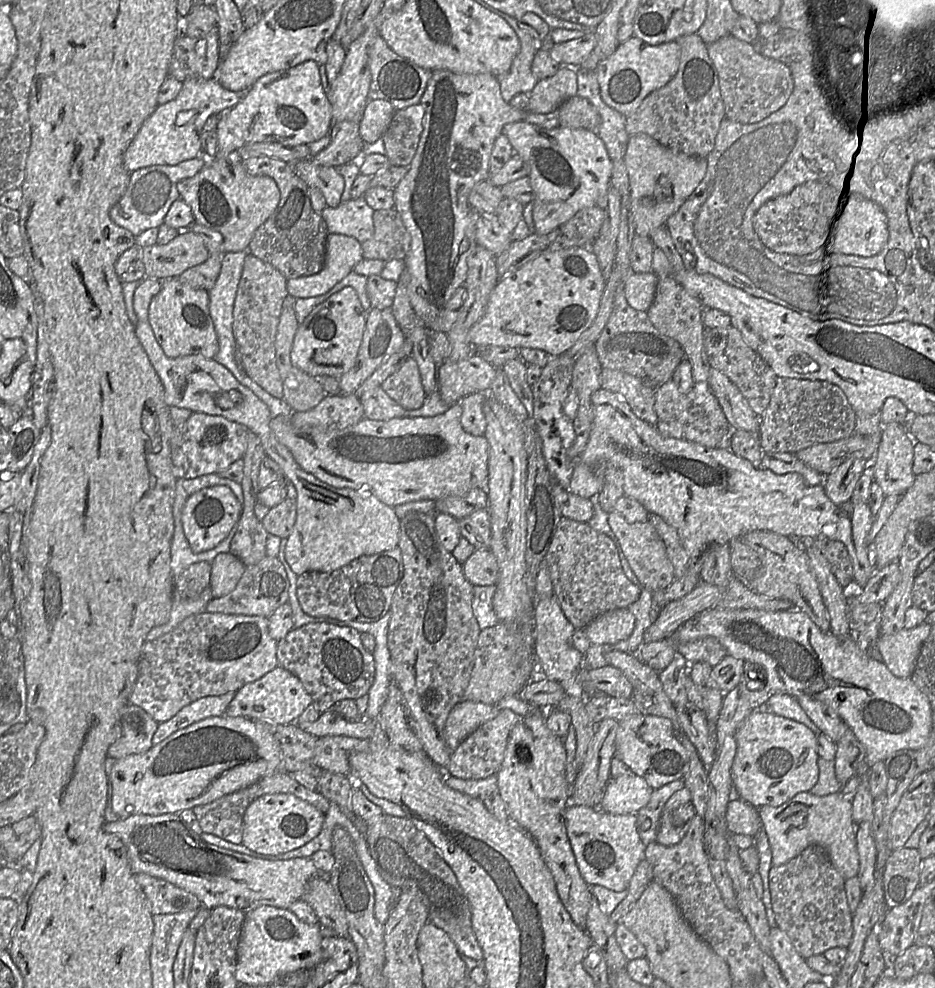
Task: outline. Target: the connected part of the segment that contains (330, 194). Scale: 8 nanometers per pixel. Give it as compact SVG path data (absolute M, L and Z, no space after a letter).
M311 158L296 161L293 167L302 180L322 193L327 207L335 208L342 203L345 179L334 167L314 164Z

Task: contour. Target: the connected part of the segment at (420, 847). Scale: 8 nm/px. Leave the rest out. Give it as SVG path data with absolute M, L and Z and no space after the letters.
M382 813L364 821L364 838L373 866L393 894L391 908L400 894L415 894L429 911L429 923L446 932L457 946L461 956L482 965L483 951L472 928L469 903L458 883L455 873L441 852L407 818Z

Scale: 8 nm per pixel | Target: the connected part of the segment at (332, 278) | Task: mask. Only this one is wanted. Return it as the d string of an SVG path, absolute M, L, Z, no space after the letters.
M329 234L322 270L311 276L287 279L288 295L296 299L323 295L352 272L363 259L363 247L356 238Z

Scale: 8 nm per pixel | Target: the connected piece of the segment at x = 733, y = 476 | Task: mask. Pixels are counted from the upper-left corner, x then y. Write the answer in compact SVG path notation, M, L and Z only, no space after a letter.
M599 388L591 394L591 404L592 404L592 422L590 426L589 438L587 444L578 459L575 461L573 473L570 478L567 490L571 493L578 495L585 499L590 499L593 496L597 496L602 490L604 485L604 468L605 465L613 465L618 468L623 475L623 493L629 498L635 499L641 505L643 505L646 510L653 515L661 517L667 524L674 527L678 533L681 544L689 558L688 568L685 574L674 580L672 584L664 589L666 598L668 601L676 601L677 599L685 596L691 592L696 585L700 583L700 568L704 556L707 551L712 547L718 545L731 544L734 540L740 539L744 534L752 531L763 530L774 532L791 539L802 539L802 540L813 540L817 537L826 537L831 540L837 540L842 542L849 553L852 561L854 570L854 580L857 586L863 587L867 581L872 577L876 571L875 564L871 559L872 550L870 550L867 543L867 536L871 530L875 517L871 513L868 503L854 501L850 499L843 504L834 504L825 494L824 484L819 484L816 486L808 485L804 478L798 473L786 473L786 474L775 474L772 471L765 468L757 468L752 465L748 460L736 455L728 448L707 448L700 444L690 442L683 439L676 439L671 437L665 437L656 428L655 425L648 424L647 422L639 419L631 410L629 404L625 401L622 395Z

